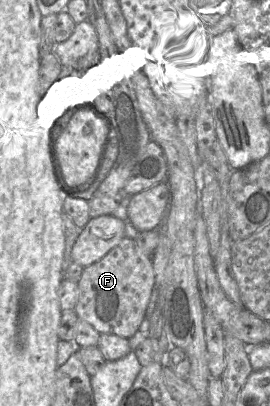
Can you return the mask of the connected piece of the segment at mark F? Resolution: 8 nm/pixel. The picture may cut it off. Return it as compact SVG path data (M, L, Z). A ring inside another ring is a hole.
M124 235L99 261L84 267L77 281L78 298L74 311L100 335L114 334L129 339L139 328L154 286L151 254L140 240Z

